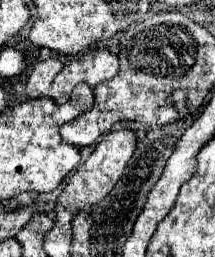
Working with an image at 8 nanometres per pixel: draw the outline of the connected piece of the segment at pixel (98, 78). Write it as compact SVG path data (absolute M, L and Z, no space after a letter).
M92 48L80 58L68 62L52 82L50 98L58 104L64 104L70 98L70 92L76 84L86 82L88 86L96 86L104 80L114 78L118 72L118 58L106 48Z

